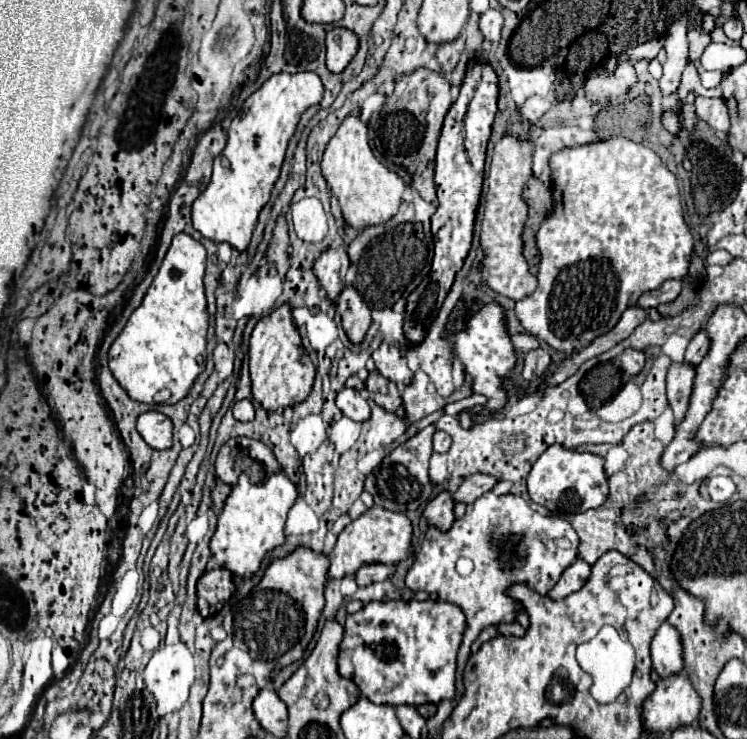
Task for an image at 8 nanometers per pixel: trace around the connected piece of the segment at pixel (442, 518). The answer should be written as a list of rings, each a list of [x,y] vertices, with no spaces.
[[[448,492],[438,494],[426,508],[424,508],[424,518],[428,522],[428,526],[440,528],[440,532],[448,532],[448,528],[454,522],[454,502],[452,496]]]

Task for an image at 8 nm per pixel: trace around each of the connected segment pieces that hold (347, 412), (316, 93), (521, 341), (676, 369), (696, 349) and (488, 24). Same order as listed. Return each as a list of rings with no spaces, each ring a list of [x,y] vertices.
[[[344,388],[342,392],[338,392],[336,406],[342,410],[344,416],[356,422],[364,422],[370,416],[370,406],[366,396],[354,388]]]
[[[280,72],[244,102],[240,116],[232,120],[226,148],[214,160],[210,184],[192,204],[192,224],[202,236],[214,242],[228,242],[240,252],[250,246],[258,214],[270,200],[296,124],[306,108],[322,100],[322,94],[324,86],[314,72]]]
[[[518,333],[511,336],[511,341],[515,349],[520,353],[527,353],[530,350],[539,348],[536,337],[528,333]]]
[[[684,362],[670,366],[668,378],[666,378],[666,392],[668,392],[668,404],[674,412],[676,424],[682,422],[682,418],[688,410],[692,382],[694,382],[694,368],[692,366],[688,366]]]
[[[704,330],[696,332],[694,338],[690,340],[688,348],[686,348],[686,356],[684,356],[684,360],[688,360],[688,364],[696,364],[696,366],[698,366],[698,364],[702,362],[702,358],[706,356],[708,346],[710,346],[710,340],[708,340],[706,332],[704,332]]]
[[[488,10],[480,16],[480,24],[478,24],[484,40],[490,42],[498,42],[500,40],[500,30],[502,30],[502,14],[500,10]]]

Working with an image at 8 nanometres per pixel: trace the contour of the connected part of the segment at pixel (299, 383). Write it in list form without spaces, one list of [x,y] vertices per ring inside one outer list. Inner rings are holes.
[[[282,304],[270,316],[262,318],[250,336],[250,380],[252,396],[266,412],[284,410],[308,398],[314,384],[314,364],[302,346],[300,334],[292,322],[290,306]]]

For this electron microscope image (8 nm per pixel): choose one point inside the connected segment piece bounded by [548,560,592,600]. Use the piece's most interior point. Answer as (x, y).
(572, 578)

